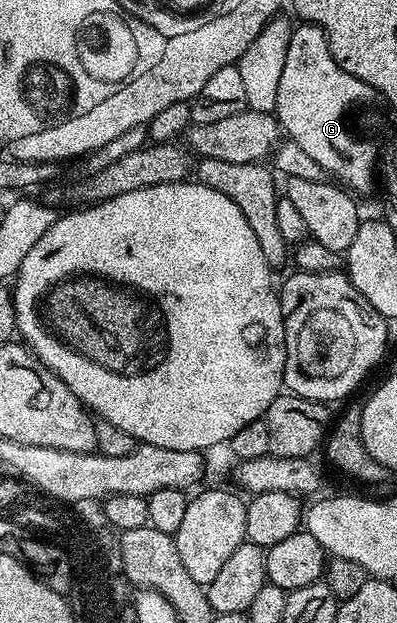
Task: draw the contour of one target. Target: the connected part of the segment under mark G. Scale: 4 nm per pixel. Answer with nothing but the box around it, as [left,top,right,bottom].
[273,22,379,194]

